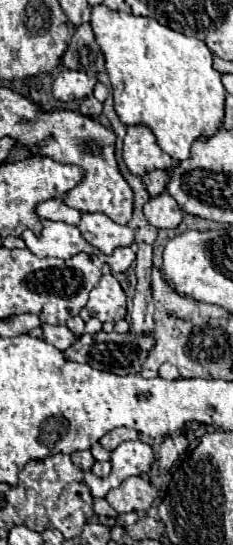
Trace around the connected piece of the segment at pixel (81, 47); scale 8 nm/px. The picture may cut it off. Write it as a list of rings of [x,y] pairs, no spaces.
[[[87,23],[75,27],[73,39],[67,51],[63,53],[61,61],[67,69],[73,69],[73,71],[85,71],[85,73],[105,71],[103,53],[99,53],[99,45],[95,45],[95,37]]]

